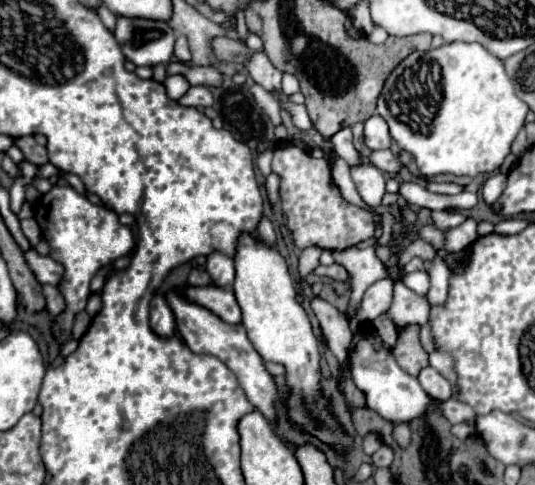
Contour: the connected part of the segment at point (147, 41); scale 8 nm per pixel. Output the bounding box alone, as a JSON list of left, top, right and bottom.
[114,17,176,67]

